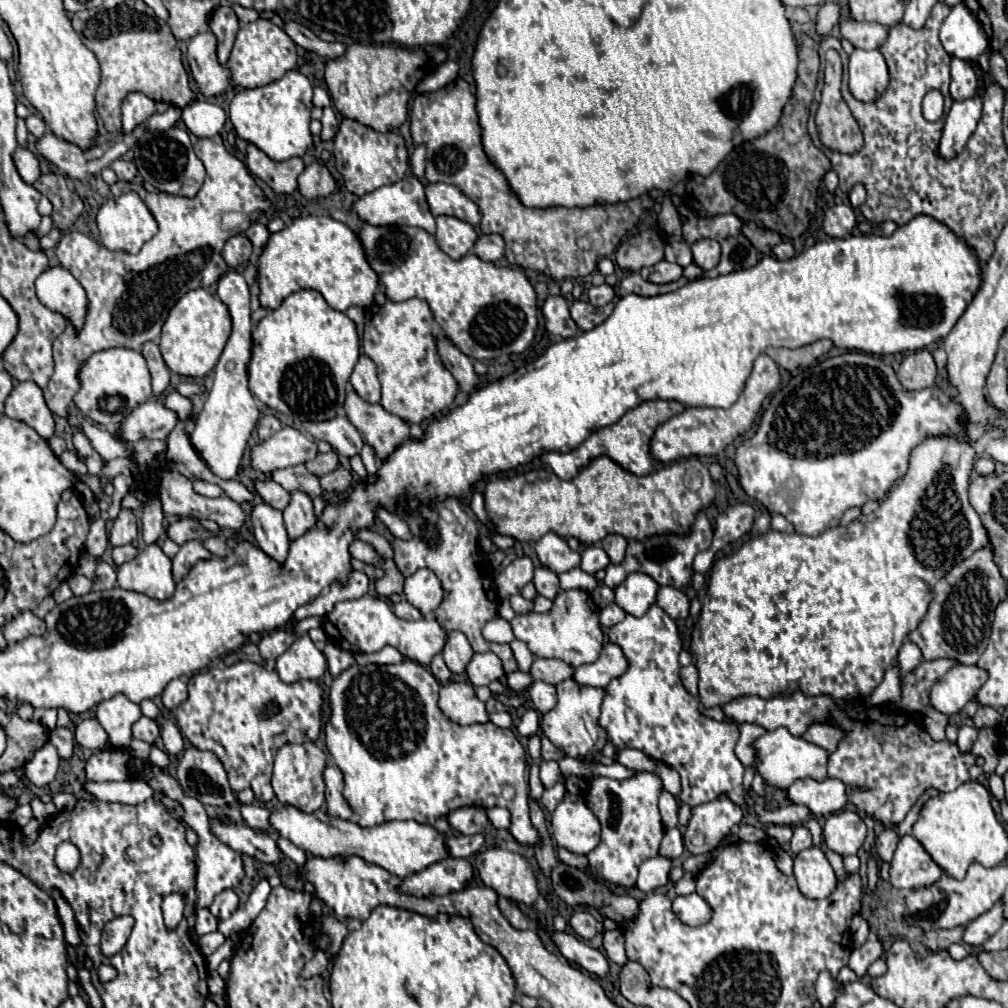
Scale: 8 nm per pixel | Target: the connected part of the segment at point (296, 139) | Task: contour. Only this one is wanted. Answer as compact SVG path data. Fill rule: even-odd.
M289 70L283 78L267 86L237 92L229 106L229 118L239 138L243 138L249 144L255 144L271 160L283 162L293 156L305 156L305 152L313 146L313 138L309 132L313 108L311 96L311 82L299 70Z

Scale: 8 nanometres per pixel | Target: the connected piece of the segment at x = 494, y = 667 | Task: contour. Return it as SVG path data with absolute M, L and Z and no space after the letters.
M475 652L473 658L467 664L467 676L469 682L477 686L487 686L493 680L499 680L503 676L503 664L493 652Z

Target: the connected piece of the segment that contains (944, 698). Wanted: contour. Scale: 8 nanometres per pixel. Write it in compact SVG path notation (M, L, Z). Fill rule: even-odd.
M953 666L931 690L931 706L943 714L959 714L979 688L987 682L987 672L979 666Z

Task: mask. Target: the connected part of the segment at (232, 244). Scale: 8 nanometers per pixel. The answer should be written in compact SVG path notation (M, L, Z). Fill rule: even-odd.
M237 234L233 238L229 238L223 246L223 260L227 262L229 268L233 270L243 270L247 264L249 264L249 256L251 256L251 242L243 236L243 234Z

